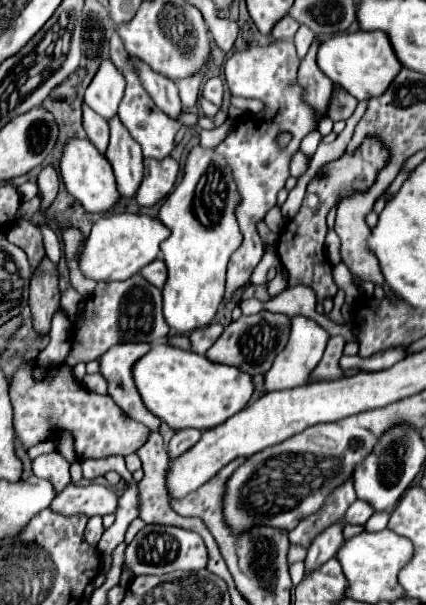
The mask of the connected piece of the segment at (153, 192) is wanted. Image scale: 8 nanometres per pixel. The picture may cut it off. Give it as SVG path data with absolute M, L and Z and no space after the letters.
M171 156L165 160L145 158L143 164L145 164L145 174L135 194L135 200L139 206L153 206L165 200L175 188L179 176L179 164Z

